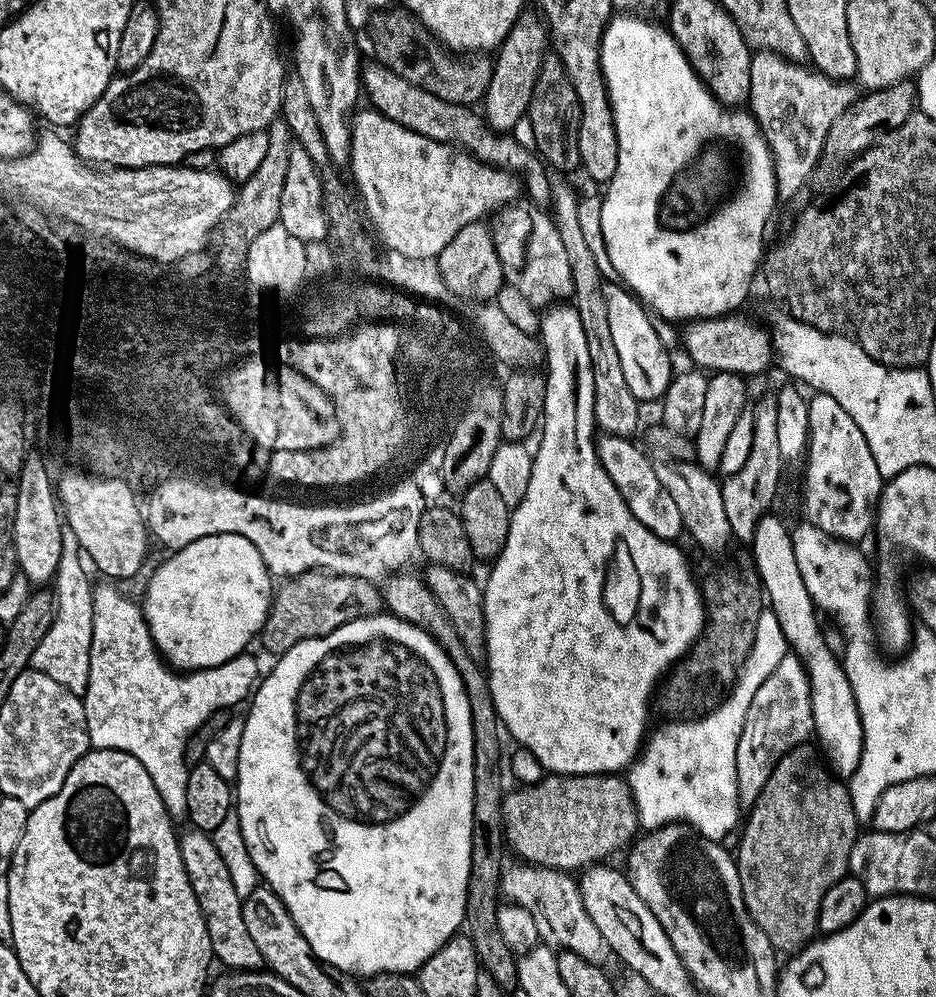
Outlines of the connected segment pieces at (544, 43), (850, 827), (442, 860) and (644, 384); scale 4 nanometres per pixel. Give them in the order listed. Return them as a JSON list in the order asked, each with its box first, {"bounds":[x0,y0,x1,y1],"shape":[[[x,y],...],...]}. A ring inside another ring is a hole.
[{"bounds":[482,10,550,134],"shape":[[[536,10],[521,12],[516,23],[508,31],[507,38],[499,46],[500,57],[495,57],[492,77],[484,91],[482,115],[492,131],[501,134],[511,133],[515,124],[525,119],[534,82],[538,82],[538,70],[549,52],[550,29],[542,19],[541,13]]]},{"bounds":[734,747,858,954],"shape":[[[808,747],[790,749],[774,766],[761,796],[747,813],[744,833],[743,828],[739,833],[740,845],[734,848],[746,910],[780,954],[799,952],[817,935],[822,898],[826,898],[826,890],[830,890],[834,882],[849,875],[850,850],[854,850],[858,835],[856,811],[847,783],[829,771],[815,747]]]},{"bounds":[234,614,474,978],"shape":[[[377,614],[377,615],[374,615],[374,616],[359,616],[359,618],[358,618],[358,619],[357,619],[357,620],[351,620],[351,621],[350,621],[350,622],[346,622],[346,623],[345,623],[345,624],[343,624],[343,625],[342,625],[342,626],[338,626],[338,627],[337,627],[337,628],[335,628],[335,630],[333,630],[333,631],[332,631],[332,632],[331,632],[331,633],[330,633],[330,634],[326,634],[326,635],[325,635],[325,636],[315,636],[315,637],[314,637],[314,638],[310,638],[310,639],[309,639],[309,640],[303,640],[303,641],[302,641],[302,642],[298,642],[298,643],[297,643],[297,644],[288,644],[288,645],[287,645],[287,647],[285,647],[285,649],[286,649],[286,650],[285,650],[285,652],[284,652],[284,653],[282,653],[282,654],[281,654],[281,656],[280,656],[280,661],[278,661],[278,662],[277,662],[277,664],[276,664],[276,665],[274,665],[274,666],[273,666],[273,668],[272,668],[272,673],[270,673],[270,674],[269,674],[269,676],[268,676],[268,673],[267,673],[267,675],[265,675],[265,676],[264,676],[264,677],[263,677],[263,679],[261,679],[261,680],[260,680],[260,681],[259,681],[259,684],[258,684],[258,687],[257,687],[257,688],[256,688],[256,689],[255,689],[255,692],[254,692],[254,695],[253,695],[253,696],[252,696],[252,697],[251,697],[251,700],[250,700],[250,705],[251,705],[251,704],[252,704],[252,709],[250,709],[250,710],[249,710],[249,712],[248,712],[248,716],[247,716],[247,715],[245,715],[245,716],[244,716],[244,717],[243,717],[243,722],[244,722],[244,729],[243,729],[243,730],[242,730],[242,750],[241,750],[241,751],[240,751],[240,753],[239,753],[239,754],[238,754],[238,770],[237,770],[237,776],[236,776],[236,778],[235,778],[235,781],[234,781],[234,809],[235,809],[235,810],[236,810],[236,812],[237,812],[237,814],[238,814],[238,822],[239,822],[239,823],[240,823],[240,826],[241,826],[241,836],[242,836],[242,838],[243,838],[243,839],[244,839],[244,841],[245,841],[245,843],[246,843],[246,844],[247,844],[247,845],[248,845],[248,846],[250,846],[250,851],[251,851],[251,857],[252,857],[252,866],[253,866],[253,867],[255,867],[255,868],[256,868],[256,869],[257,869],[257,871],[258,871],[258,872],[259,872],[259,879],[260,879],[260,880],[261,880],[261,881],[263,881],[263,883],[264,883],[264,884],[265,884],[265,885],[267,885],[267,887],[269,887],[269,888],[272,888],[272,889],[273,889],[273,890],[274,890],[274,894],[278,894],[278,898],[282,898],[282,902],[283,902],[283,903],[284,903],[284,905],[285,905],[285,906],[286,906],[286,910],[287,910],[287,911],[288,911],[288,912],[289,912],[289,914],[290,914],[290,915],[292,915],[292,917],[293,917],[293,918],[294,918],[294,922],[295,922],[295,923],[296,923],[296,925],[297,925],[297,926],[298,926],[298,930],[302,930],[302,934],[303,934],[303,935],[304,935],[304,937],[305,937],[305,938],[306,938],[306,942],[310,942],[310,946],[311,946],[311,947],[312,947],[312,949],[313,949],[313,950],[314,950],[314,954],[315,954],[315,955],[316,955],[316,957],[318,957],[318,958],[319,958],[319,960],[323,960],[323,961],[324,961],[324,963],[325,963],[325,964],[329,964],[329,965],[330,965],[330,966],[334,966],[334,967],[335,967],[335,968],[337,968],[337,969],[338,969],[338,970],[342,970],[342,971],[343,971],[343,972],[346,972],[346,973],[348,973],[348,975],[350,975],[350,976],[354,976],[354,977],[357,977],[357,978],[371,978],[371,977],[374,977],[374,976],[377,976],[377,975],[378,975],[378,974],[382,974],[382,973],[383,973],[383,972],[407,972],[407,973],[409,973],[409,974],[412,974],[412,973],[415,973],[415,972],[416,972],[416,971],[417,971],[417,970],[418,970],[418,969],[419,969],[419,968],[420,968],[420,967],[421,967],[421,966],[423,966],[423,964],[424,964],[424,963],[425,963],[425,962],[426,962],[426,958],[430,958],[430,957],[431,957],[431,956],[433,956],[433,954],[435,954],[435,952],[437,952],[437,950],[439,950],[439,948],[440,948],[440,947],[441,947],[441,946],[443,946],[443,944],[444,944],[444,943],[445,943],[445,942],[447,942],[447,940],[448,940],[448,939],[450,939],[450,937],[452,937],[452,936],[455,936],[455,935],[457,935],[457,933],[459,933],[459,932],[460,932],[460,931],[461,931],[461,928],[462,928],[462,925],[463,925],[463,924],[464,924],[464,911],[465,911],[465,910],[466,910],[466,890],[467,890],[467,889],[468,889],[468,879],[469,879],[469,878],[470,878],[470,838],[471,838],[471,837],[472,837],[472,807],[473,807],[473,806],[474,806],[474,730],[473,730],[473,729],[472,729],[472,715],[471,715],[471,714],[470,714],[470,702],[469,702],[469,701],[468,701],[468,699],[467,699],[467,698],[466,698],[466,690],[465,690],[465,689],[464,689],[464,687],[463,687],[463,686],[462,686],[462,678],[461,678],[461,677],[460,677],[460,675],[459,675],[459,674],[458,674],[458,673],[457,673],[457,671],[456,671],[456,668],[455,668],[455,667],[454,667],[454,666],[453,666],[453,665],[452,665],[452,662],[451,662],[451,659],[450,659],[450,657],[449,657],[449,655],[448,655],[448,653],[447,653],[447,652],[445,652],[445,651],[444,651],[444,649],[443,649],[443,648],[441,648],[441,647],[440,647],[440,645],[439,645],[439,644],[437,644],[437,643],[436,643],[436,641],[435,641],[435,639],[434,639],[434,636],[433,636],[433,633],[432,633],[432,632],[431,632],[431,631],[428,631],[428,630],[425,630],[425,629],[424,629],[424,628],[422,628],[422,627],[416,627],[416,626],[415,626],[415,624],[412,624],[412,623],[409,623],[409,621],[408,621],[408,620],[407,620],[407,619],[400,619],[400,617],[398,617],[398,616],[396,616],[396,615],[393,615],[393,614]]]},{"bounds":[602,282,674,402],"shape":[[[620,282],[605,283],[602,299],[610,318],[610,338],[614,338],[614,346],[618,349],[622,375],[626,378],[626,386],[630,386],[630,394],[634,394],[638,402],[659,401],[672,381],[674,367],[672,368],[672,360],[668,357],[655,326],[652,325],[653,317],[649,309]]]}]

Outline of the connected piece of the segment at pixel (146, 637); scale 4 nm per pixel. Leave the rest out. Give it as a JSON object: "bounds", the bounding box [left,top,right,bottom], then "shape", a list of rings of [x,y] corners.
{"bounds":[82,583,262,817],"shape":[[[104,583],[108,584],[97,587],[94,592],[88,685],[82,697],[88,743],[93,749],[122,750],[138,758],[138,762],[146,766],[146,774],[154,778],[154,786],[158,786],[168,815],[183,817],[188,810],[186,782],[190,765],[184,760],[188,737],[215,712],[232,710],[235,704],[244,699],[245,703],[253,695],[262,676],[260,664],[251,654],[245,654],[217,668],[187,673],[183,677],[185,680],[172,680],[173,673],[152,643],[141,605],[123,596],[115,583]]]}

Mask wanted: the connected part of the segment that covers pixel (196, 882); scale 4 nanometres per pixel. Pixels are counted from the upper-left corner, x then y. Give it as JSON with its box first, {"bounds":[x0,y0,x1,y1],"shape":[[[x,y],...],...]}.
{"bounds":[178,828,264,971],"shape":[[[186,828],[186,831],[181,831],[178,839],[180,841],[179,850],[182,854],[183,864],[186,866],[187,876],[190,878],[191,888],[199,900],[200,912],[206,922],[213,957],[219,963],[221,961],[225,969],[231,971],[257,971],[261,969],[264,963],[258,946],[255,945],[254,938],[251,938],[250,934],[247,933],[246,922],[243,921],[241,910],[243,899],[236,888],[235,881],[231,878],[224,858],[220,856],[220,852],[213,844],[211,835],[193,828]]]}

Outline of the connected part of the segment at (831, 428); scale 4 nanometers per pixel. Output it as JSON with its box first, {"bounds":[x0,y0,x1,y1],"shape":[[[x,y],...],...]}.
{"bounds":[804,393,884,543],"shape":[[[815,393],[809,397],[809,447],[804,476],[807,521],[831,539],[859,543],[874,524],[874,507],[883,492],[884,477],[870,454],[869,443],[854,418],[834,398]]]}

